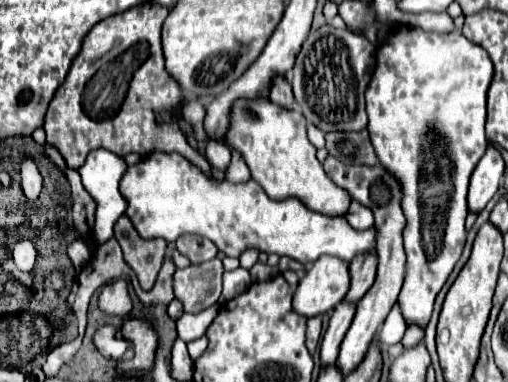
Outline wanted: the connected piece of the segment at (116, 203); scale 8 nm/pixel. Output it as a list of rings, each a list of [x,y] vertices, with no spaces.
[[[100,148],[100,150],[92,150],[92,152],[88,154],[86,162],[78,168],[78,172],[80,172],[80,176],[82,176],[84,188],[90,192],[90,196],[92,196],[92,198],[96,200],[96,204],[98,204],[98,208],[96,208],[96,224],[94,224],[94,230],[92,230],[94,240],[96,240],[96,244],[104,244],[106,240],[112,238],[112,226],[114,226],[114,222],[116,222],[116,220],[124,214],[124,210],[126,210],[126,200],[124,200],[122,194],[118,192],[118,182],[120,182],[122,174],[126,172],[126,162],[124,162],[120,156],[116,156],[114,152]]]

